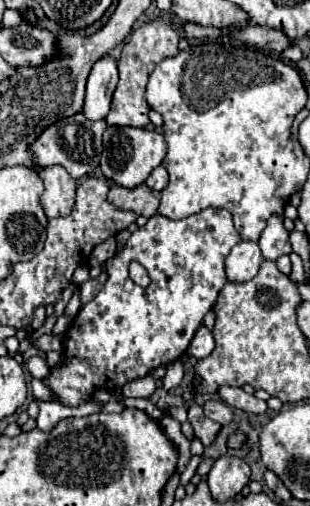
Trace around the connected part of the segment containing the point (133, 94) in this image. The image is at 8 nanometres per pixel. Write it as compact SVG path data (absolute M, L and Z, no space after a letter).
M161 17L157 21L145 23L141 25L131 39L125 43L121 59L117 61L117 69L119 69L119 83L117 89L113 93L113 101L111 101L111 111L105 117L105 121L109 125L129 125L129 127L145 127L149 123L149 103L145 99L145 87L147 87L147 79L151 75L151 71L155 69L157 63L161 63L167 57L173 57L179 53L179 35L175 31L175 25L167 19Z

